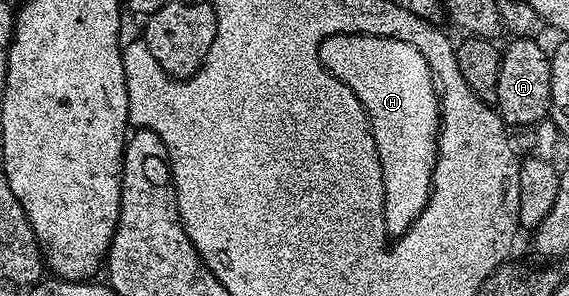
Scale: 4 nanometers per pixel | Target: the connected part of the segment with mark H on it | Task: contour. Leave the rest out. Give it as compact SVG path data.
M338 33L337 35L329 35L319 44L319 62L322 63L334 77L341 79L341 83L345 83L345 87L349 87L349 91L353 91L353 95L357 95L357 99L363 105L363 110L367 112L367 117L371 121L371 134L375 140L377 155L381 163L381 175L383 176L383 218L385 219L385 227L392 238L398 239L410 229L411 225L418 219L421 211L427 205L427 200L431 198L431 176L435 170L435 155L439 135L439 98L435 96L435 84L431 78L429 63L425 63L425 55L421 55L421 51L417 51L417 47L413 47L401 39L393 39L392 37L370 37L364 33Z

